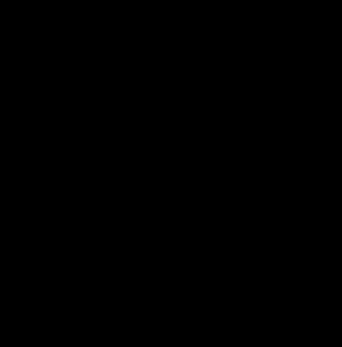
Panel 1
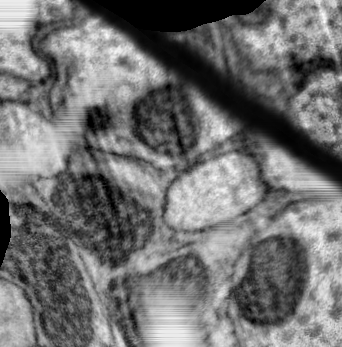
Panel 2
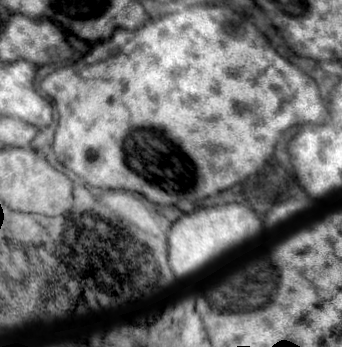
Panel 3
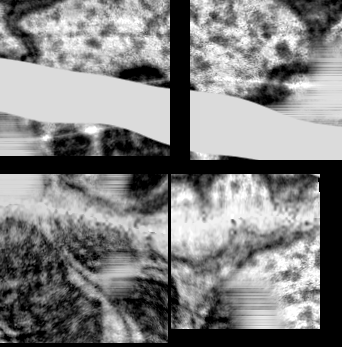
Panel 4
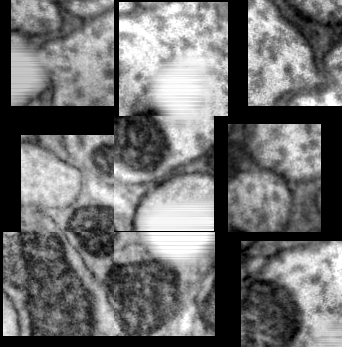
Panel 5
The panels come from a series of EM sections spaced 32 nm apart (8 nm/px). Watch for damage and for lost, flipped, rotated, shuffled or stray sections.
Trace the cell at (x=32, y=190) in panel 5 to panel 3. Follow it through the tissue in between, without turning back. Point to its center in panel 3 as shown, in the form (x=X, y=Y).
(x=23, y=180)

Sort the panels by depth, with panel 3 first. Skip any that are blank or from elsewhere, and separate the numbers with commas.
3, 2, 4, 5

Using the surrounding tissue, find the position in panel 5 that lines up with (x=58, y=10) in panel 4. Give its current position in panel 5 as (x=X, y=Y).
(x=77, y=42)

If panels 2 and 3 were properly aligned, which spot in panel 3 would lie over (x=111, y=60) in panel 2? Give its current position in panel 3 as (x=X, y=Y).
(x=101, y=97)

